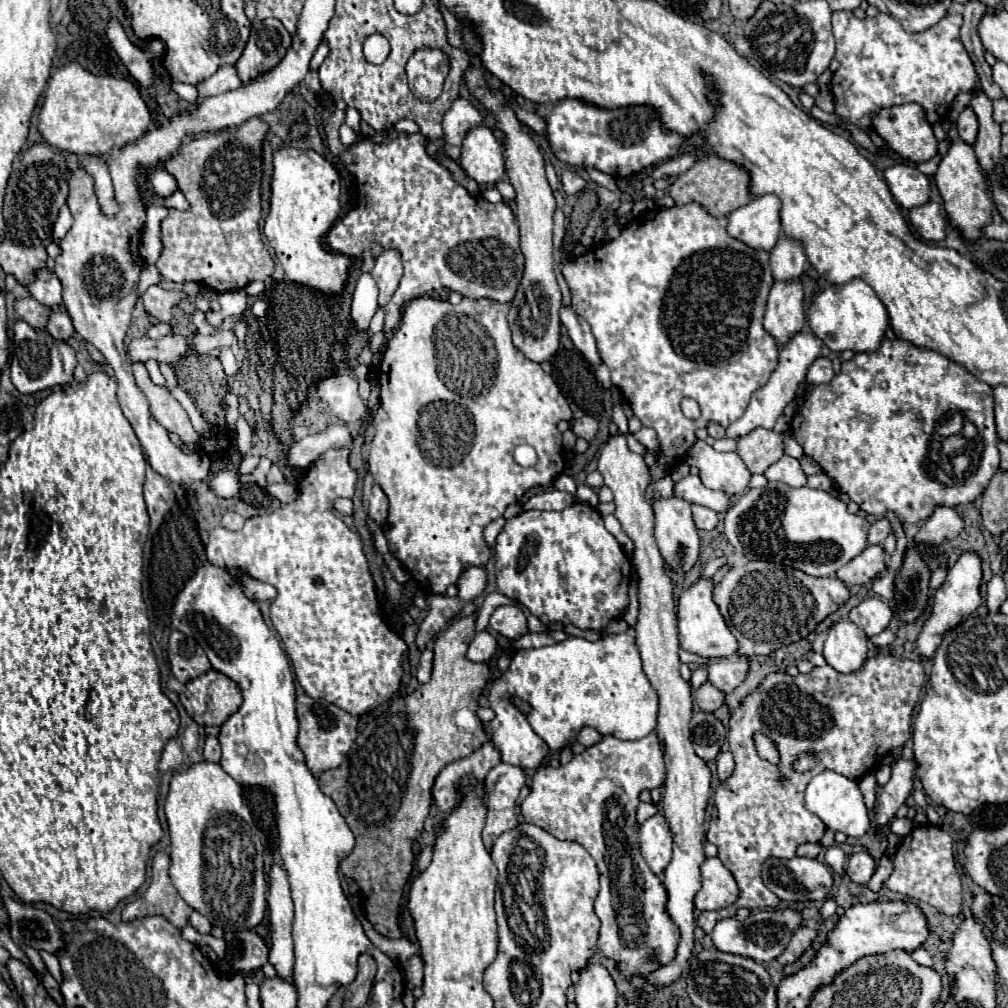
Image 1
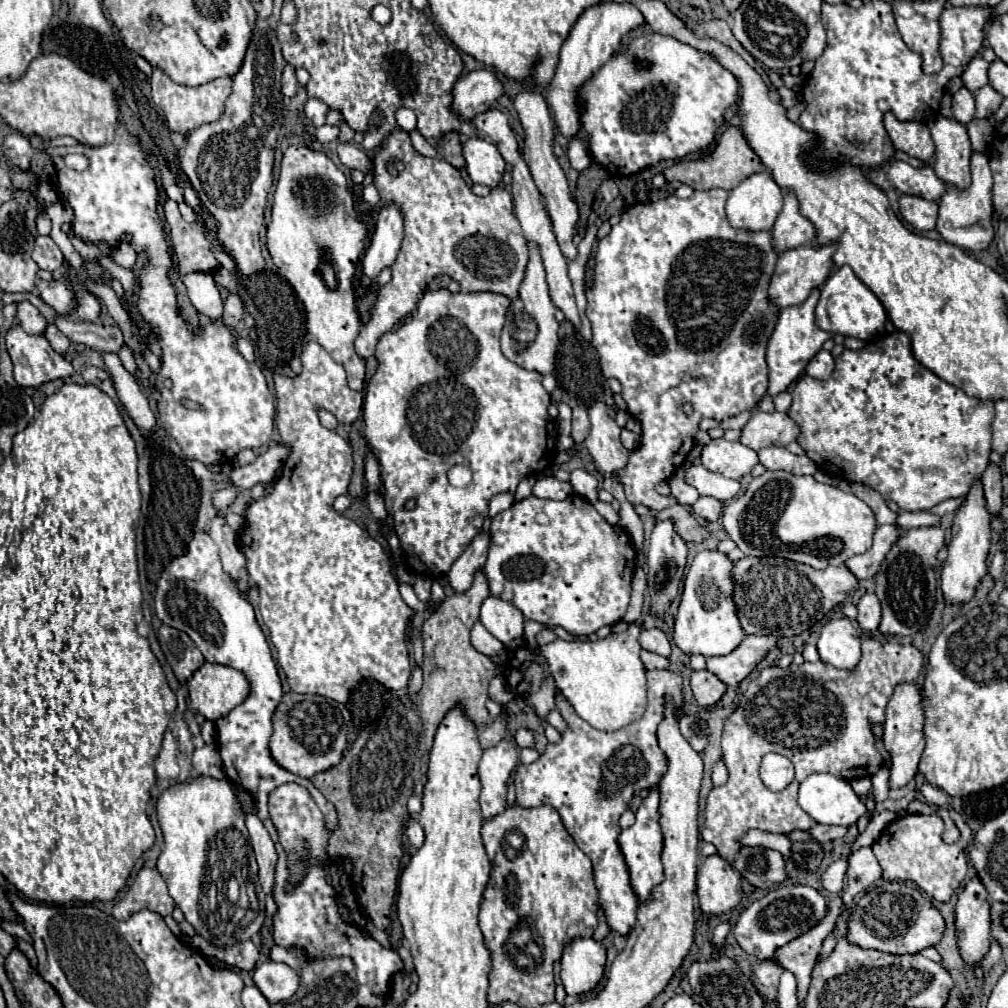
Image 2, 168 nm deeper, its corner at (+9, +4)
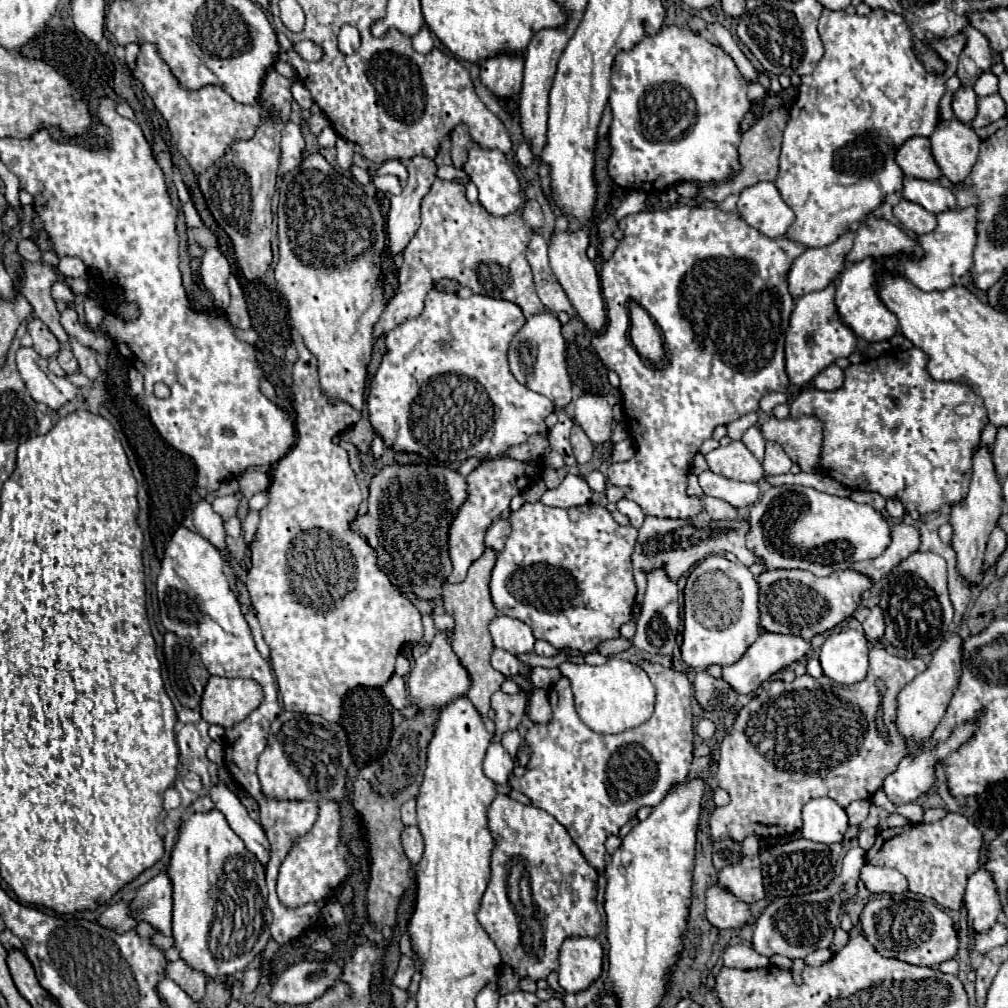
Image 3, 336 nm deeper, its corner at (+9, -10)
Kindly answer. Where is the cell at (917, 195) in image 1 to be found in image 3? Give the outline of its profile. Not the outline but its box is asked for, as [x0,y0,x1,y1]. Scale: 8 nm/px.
[901,178,957,214]

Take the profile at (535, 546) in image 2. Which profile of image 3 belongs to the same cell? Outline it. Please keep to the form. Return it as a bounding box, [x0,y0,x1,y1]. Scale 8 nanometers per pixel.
[491,502,637,652]

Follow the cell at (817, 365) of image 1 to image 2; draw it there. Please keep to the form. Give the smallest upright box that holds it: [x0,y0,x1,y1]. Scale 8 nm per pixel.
[805,350,835,380]

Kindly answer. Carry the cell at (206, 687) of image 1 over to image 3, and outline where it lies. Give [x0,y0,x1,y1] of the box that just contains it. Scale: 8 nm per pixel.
[201,676,263,728]

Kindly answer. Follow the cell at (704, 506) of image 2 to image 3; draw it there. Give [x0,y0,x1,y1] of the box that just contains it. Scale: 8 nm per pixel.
[703,496,737,520]

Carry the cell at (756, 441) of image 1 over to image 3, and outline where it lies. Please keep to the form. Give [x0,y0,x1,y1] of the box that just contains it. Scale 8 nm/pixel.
[761,416,821,472]

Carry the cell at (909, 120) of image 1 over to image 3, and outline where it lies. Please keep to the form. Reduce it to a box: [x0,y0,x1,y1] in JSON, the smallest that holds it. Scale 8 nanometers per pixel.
[895,138,941,180]

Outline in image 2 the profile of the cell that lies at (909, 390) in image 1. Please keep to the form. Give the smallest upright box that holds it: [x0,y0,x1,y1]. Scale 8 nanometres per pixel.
[789,332,995,512]

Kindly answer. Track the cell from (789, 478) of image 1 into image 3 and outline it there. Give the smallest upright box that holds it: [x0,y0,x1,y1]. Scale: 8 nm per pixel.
[763,442,793,474]

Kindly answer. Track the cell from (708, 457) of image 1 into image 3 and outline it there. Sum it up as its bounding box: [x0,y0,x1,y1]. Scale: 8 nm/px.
[705,442,763,482]

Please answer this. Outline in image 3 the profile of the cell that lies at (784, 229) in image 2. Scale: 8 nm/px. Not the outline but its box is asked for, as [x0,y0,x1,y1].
[775,10,965,248]

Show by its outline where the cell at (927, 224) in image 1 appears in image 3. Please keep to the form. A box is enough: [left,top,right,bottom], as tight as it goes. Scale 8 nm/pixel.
[893,200,937,236]

